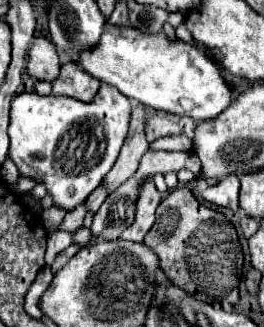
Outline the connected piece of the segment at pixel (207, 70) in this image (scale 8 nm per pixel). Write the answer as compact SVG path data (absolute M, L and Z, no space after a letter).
M106 25L100 45L80 55L80 67L92 77L114 85L128 99L136 99L152 109L186 115L194 121L214 119L230 105L232 89L206 49L188 45L180 39L170 41L164 35L148 35L132 27Z

